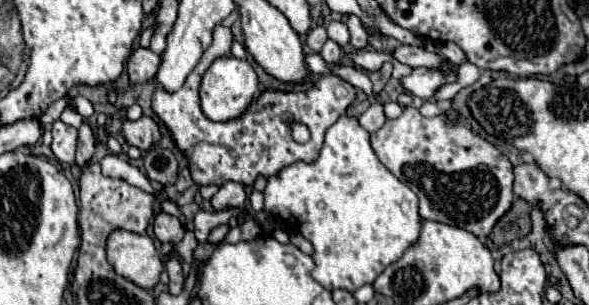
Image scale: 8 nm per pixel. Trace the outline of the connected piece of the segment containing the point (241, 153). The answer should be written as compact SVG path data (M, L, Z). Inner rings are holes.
M216 25L214 29L214 41L212 45L204 51L200 63L194 67L194 71L188 75L186 83L176 91L176 93L166 93L164 89L156 89L154 95L152 95L152 111L160 117L160 121L168 127L170 131L170 137L176 145L176 149L188 159L188 167L190 167L190 175L194 179L196 185L222 185L226 181L236 181L236 183L242 183L242 185L252 185L254 179L258 175L264 175L264 177L272 177L276 175L280 169L296 163L296 161L306 161L306 163L312 163L314 159L318 159L318 153L322 149L322 143L324 143L324 133L326 129L346 111L346 107L356 99L356 87L350 85L348 81L340 79L338 75L334 73L326 73L322 75L318 81L312 83L310 89L306 91L276 91L276 89L266 89L264 93L260 93L258 99L252 101L252 105L236 119L230 119L226 123L214 123L210 119L206 119L206 115L202 113L200 109L200 99L198 99L198 87L200 87L200 81L202 81L202 73L212 65L214 59L218 57L226 57L226 55L232 55L230 47L232 47L232 41L234 41L234 35L228 27L224 25ZM286 117L294 117L296 121L308 125L312 137L308 143L294 143L292 135L290 135L290 129L286 125Z

